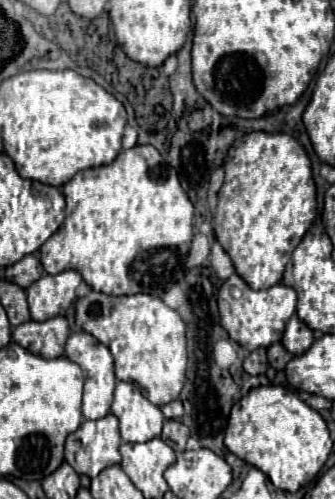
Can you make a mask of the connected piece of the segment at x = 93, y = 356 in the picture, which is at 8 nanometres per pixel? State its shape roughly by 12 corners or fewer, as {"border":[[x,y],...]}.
{"border":[[78,331],[66,357],[84,371],[84,419],[110,413],[114,361],[106,345]]}

